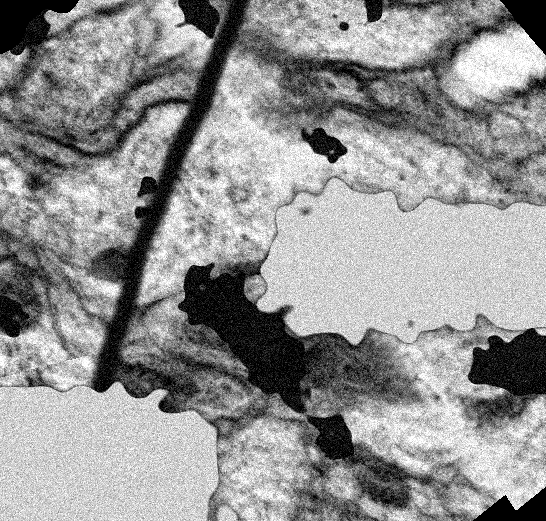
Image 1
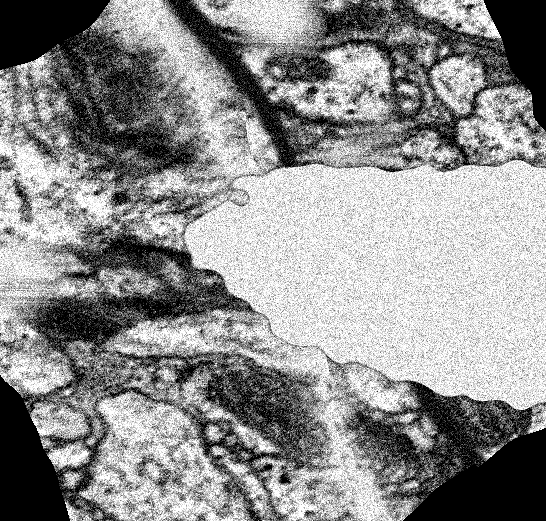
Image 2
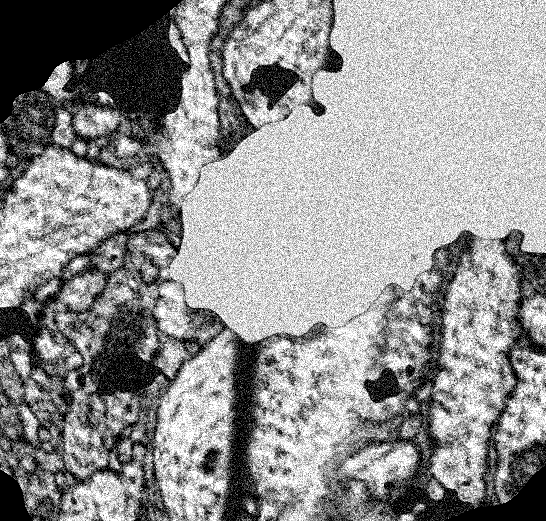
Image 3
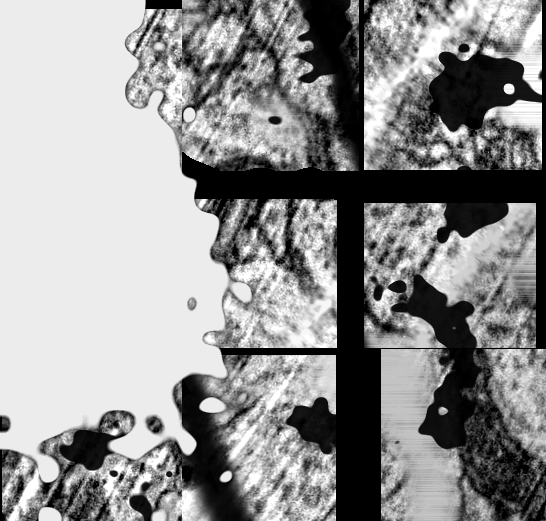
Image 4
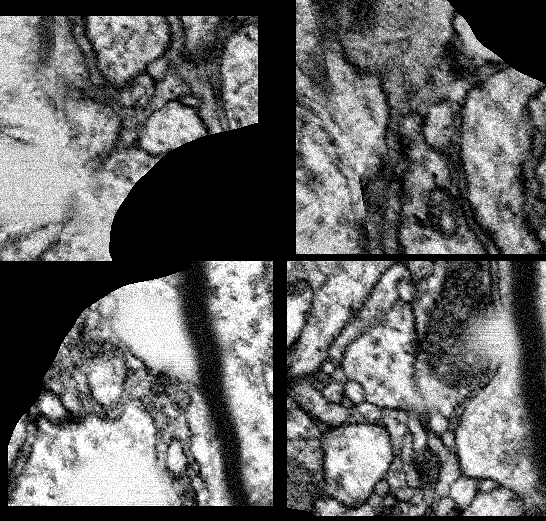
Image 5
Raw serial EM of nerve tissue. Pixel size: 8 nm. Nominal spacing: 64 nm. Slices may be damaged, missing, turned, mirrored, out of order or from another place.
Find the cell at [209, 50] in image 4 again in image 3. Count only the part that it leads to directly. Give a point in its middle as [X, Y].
[545, 322]

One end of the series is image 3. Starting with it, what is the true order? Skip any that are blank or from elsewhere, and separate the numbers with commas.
3, 4, 1, 5, 2

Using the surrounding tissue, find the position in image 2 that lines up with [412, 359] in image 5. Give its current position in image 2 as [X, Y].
[313, 470]

